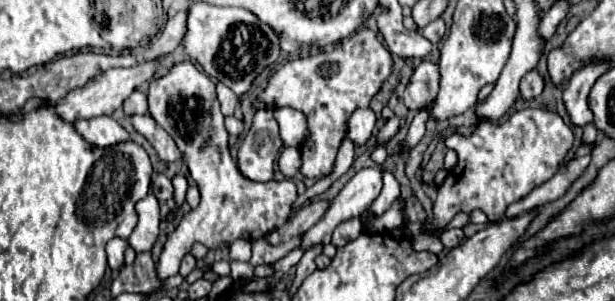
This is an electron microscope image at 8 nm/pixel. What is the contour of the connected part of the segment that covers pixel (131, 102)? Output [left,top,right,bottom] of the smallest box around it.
[123,91,147,115]

